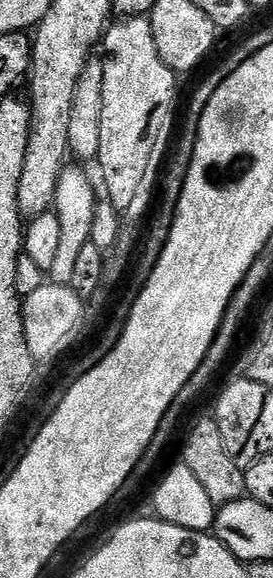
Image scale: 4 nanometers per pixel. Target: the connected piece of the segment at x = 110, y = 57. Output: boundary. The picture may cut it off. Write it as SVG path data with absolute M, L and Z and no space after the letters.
M146 16L118 18L107 27L100 45L106 56L101 57L104 66L104 102L100 114L100 150L96 164L102 167L102 180L106 183L108 203L118 212L123 221L138 220L146 211L151 211L154 187L160 184L160 173L167 159L166 136L176 132L174 111L178 108L178 84L176 74L160 58L156 50L156 38L152 38L152 26Z

